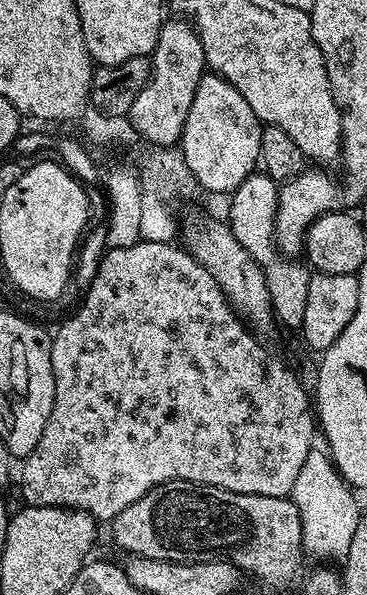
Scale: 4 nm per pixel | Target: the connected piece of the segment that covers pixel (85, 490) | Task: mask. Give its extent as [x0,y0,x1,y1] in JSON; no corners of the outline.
[19,241,315,523]

